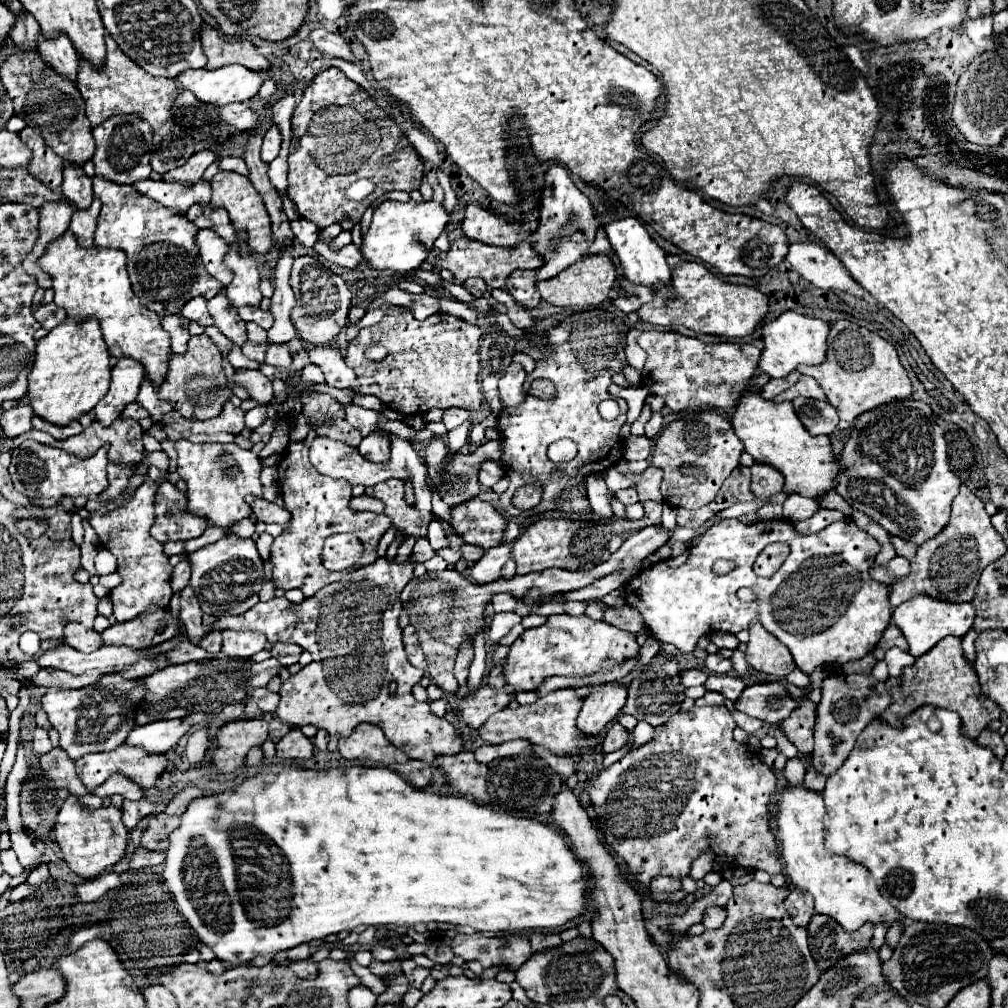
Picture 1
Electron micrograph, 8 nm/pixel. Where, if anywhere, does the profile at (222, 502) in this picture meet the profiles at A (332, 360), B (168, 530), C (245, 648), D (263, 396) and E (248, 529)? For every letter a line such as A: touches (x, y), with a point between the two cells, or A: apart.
A: apart
B: touches (192, 513)
C: apart
D: apart
E: touches (236, 521)

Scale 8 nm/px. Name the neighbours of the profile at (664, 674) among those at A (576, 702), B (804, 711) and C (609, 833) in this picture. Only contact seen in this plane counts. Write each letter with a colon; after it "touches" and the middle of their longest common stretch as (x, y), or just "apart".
A: apart
B: apart
C: touches (667, 720)

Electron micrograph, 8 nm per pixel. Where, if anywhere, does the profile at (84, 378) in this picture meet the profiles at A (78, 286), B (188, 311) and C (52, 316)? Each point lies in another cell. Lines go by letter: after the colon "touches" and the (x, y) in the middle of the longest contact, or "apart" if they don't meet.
A: touches (100, 329)
B: apart
C: touches (59, 324)

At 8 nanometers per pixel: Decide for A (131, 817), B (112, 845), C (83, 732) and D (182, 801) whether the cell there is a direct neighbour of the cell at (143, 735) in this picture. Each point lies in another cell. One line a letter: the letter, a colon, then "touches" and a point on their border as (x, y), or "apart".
A: apart
B: apart
C: touches (128, 734)
D: apart

